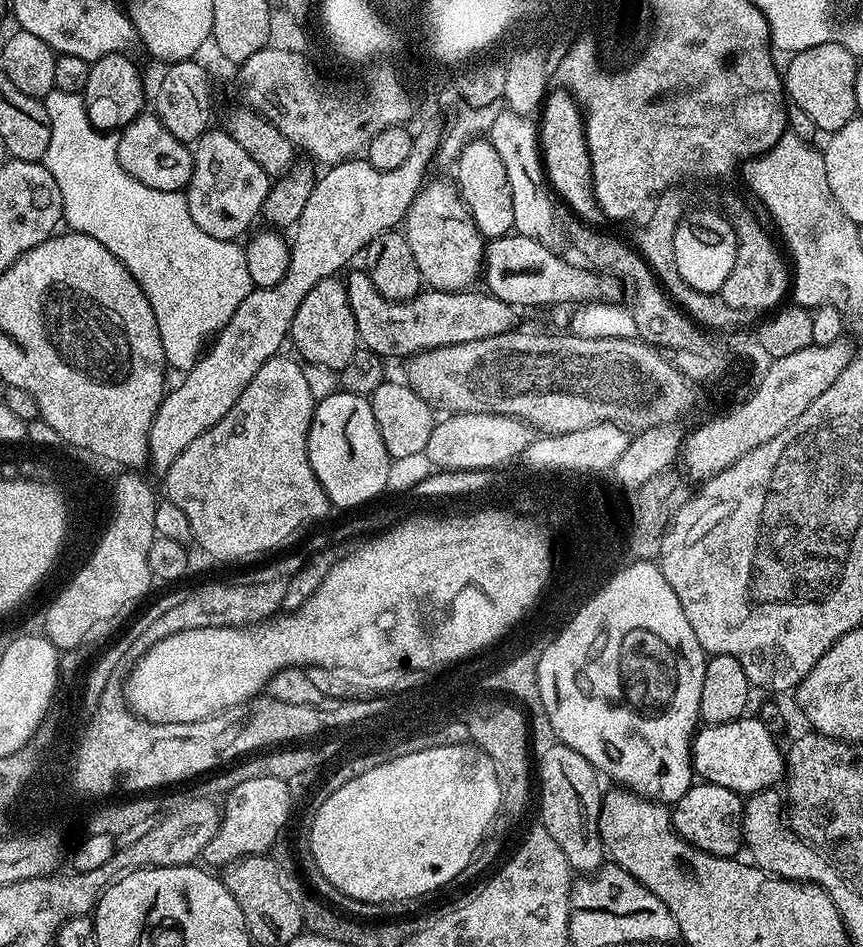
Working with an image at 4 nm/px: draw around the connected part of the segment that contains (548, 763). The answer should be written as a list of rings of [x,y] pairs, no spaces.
[[[559,742],[540,756],[540,820],[550,838],[562,846],[566,862],[573,873],[591,874],[605,863],[606,849],[600,837],[601,777],[589,760],[582,758],[578,750]]]

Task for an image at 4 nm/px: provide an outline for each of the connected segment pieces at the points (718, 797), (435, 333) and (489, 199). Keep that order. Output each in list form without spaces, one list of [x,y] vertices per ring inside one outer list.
[[[696,782],[693,783],[686,794],[682,794],[680,800],[671,805],[670,811],[672,813],[672,825],[676,827],[676,833],[686,843],[694,845],[698,850],[729,858],[735,857],[739,848],[741,851],[744,838],[744,800],[741,793],[726,790],[726,786]]]
[[[367,271],[347,273],[343,281],[348,292],[350,310],[357,324],[359,343],[374,354],[389,358],[407,358],[431,348],[454,346],[462,342],[478,342],[482,338],[494,338],[515,327],[517,311],[513,305],[502,302],[487,290],[463,292],[437,292],[421,290],[412,300],[382,298],[374,290],[374,282]]]
[[[479,138],[469,142],[454,163],[454,170],[454,183],[481,236],[495,238],[509,235],[515,222],[512,187],[508,181],[506,166],[502,166],[502,158],[498,150],[494,150],[491,139]]]

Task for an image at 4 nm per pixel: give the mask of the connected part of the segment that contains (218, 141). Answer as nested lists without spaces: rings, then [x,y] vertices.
[[[209,130],[194,141],[194,170],[186,189],[190,218],[210,238],[239,241],[240,235],[251,226],[264,211],[268,197],[270,177],[226,130]]]

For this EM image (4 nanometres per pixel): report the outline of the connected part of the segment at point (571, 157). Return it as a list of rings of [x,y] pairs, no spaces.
[[[567,90],[549,91],[544,97],[539,116],[538,139],[544,174],[551,191],[560,200],[564,199],[565,206],[576,215],[577,221],[588,226],[595,225],[598,209],[596,195],[592,189],[592,163],[588,157],[588,143],[584,137],[584,118],[576,101],[572,99],[572,93]]]

